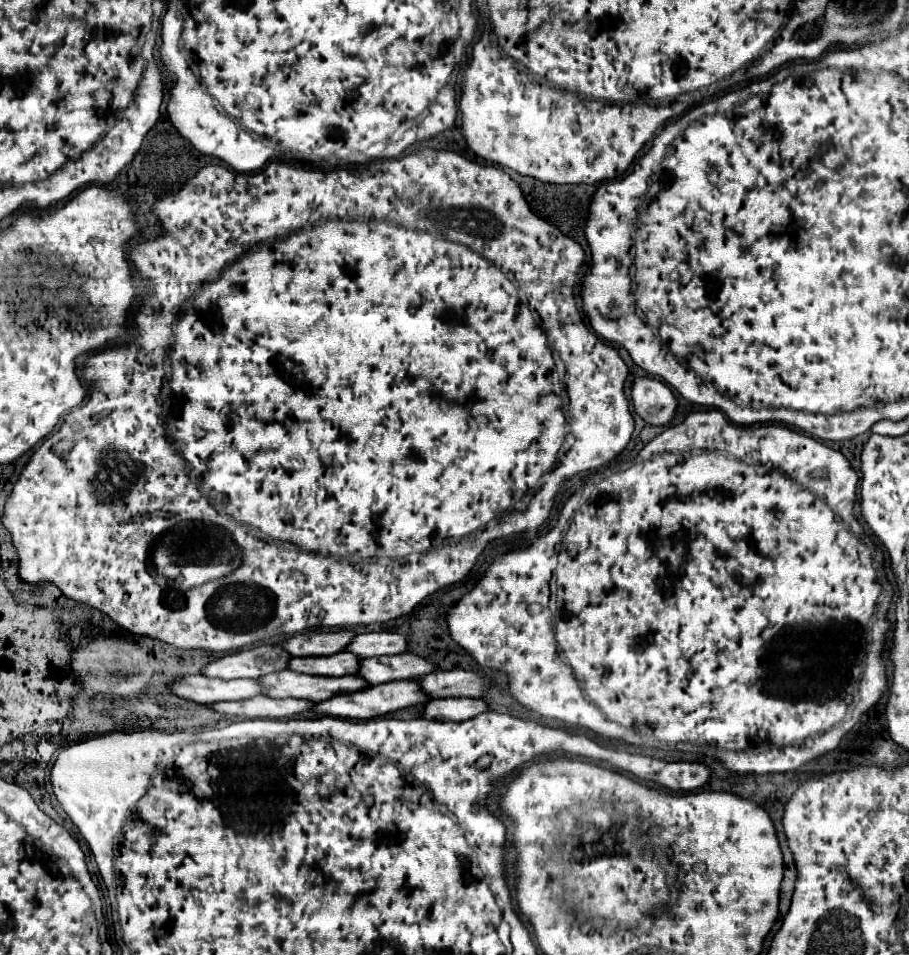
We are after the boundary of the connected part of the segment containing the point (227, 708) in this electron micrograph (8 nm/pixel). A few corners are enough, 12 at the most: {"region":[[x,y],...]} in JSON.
{"region":[[265,699],[209,703],[227,717],[291,717],[309,711],[303,699]]}

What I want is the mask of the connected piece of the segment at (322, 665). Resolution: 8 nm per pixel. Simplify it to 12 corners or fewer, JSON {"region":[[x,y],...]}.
{"region":[[347,651],[327,657],[291,657],[291,671],[353,675],[359,659]]}

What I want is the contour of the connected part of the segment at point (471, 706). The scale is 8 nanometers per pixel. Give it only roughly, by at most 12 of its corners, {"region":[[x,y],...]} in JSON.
{"region":[[433,699],[423,717],[465,721],[487,709],[483,699]]}

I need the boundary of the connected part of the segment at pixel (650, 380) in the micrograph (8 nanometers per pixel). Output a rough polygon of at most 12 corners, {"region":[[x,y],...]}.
{"region":[[635,377],[635,413],[667,425],[677,409],[671,389],[655,377]]}

